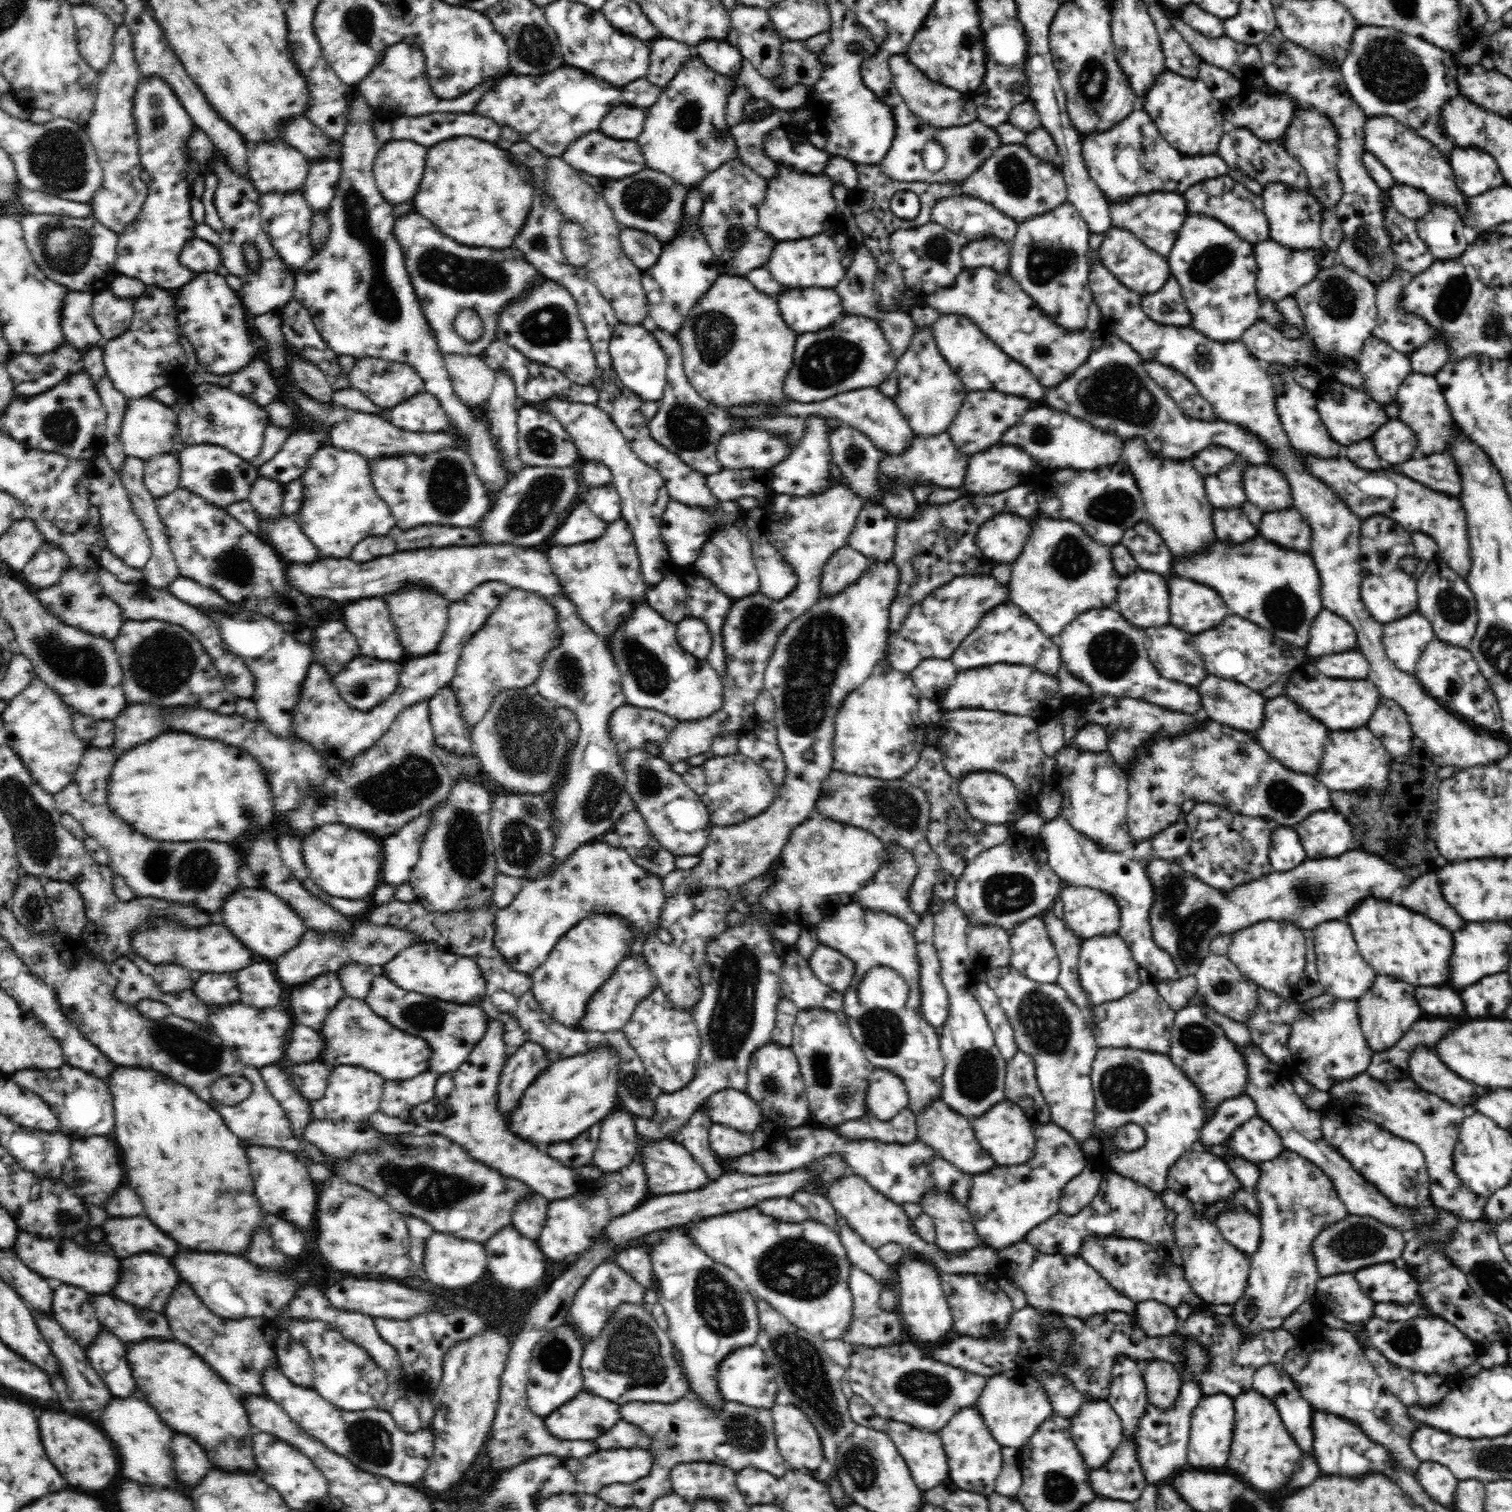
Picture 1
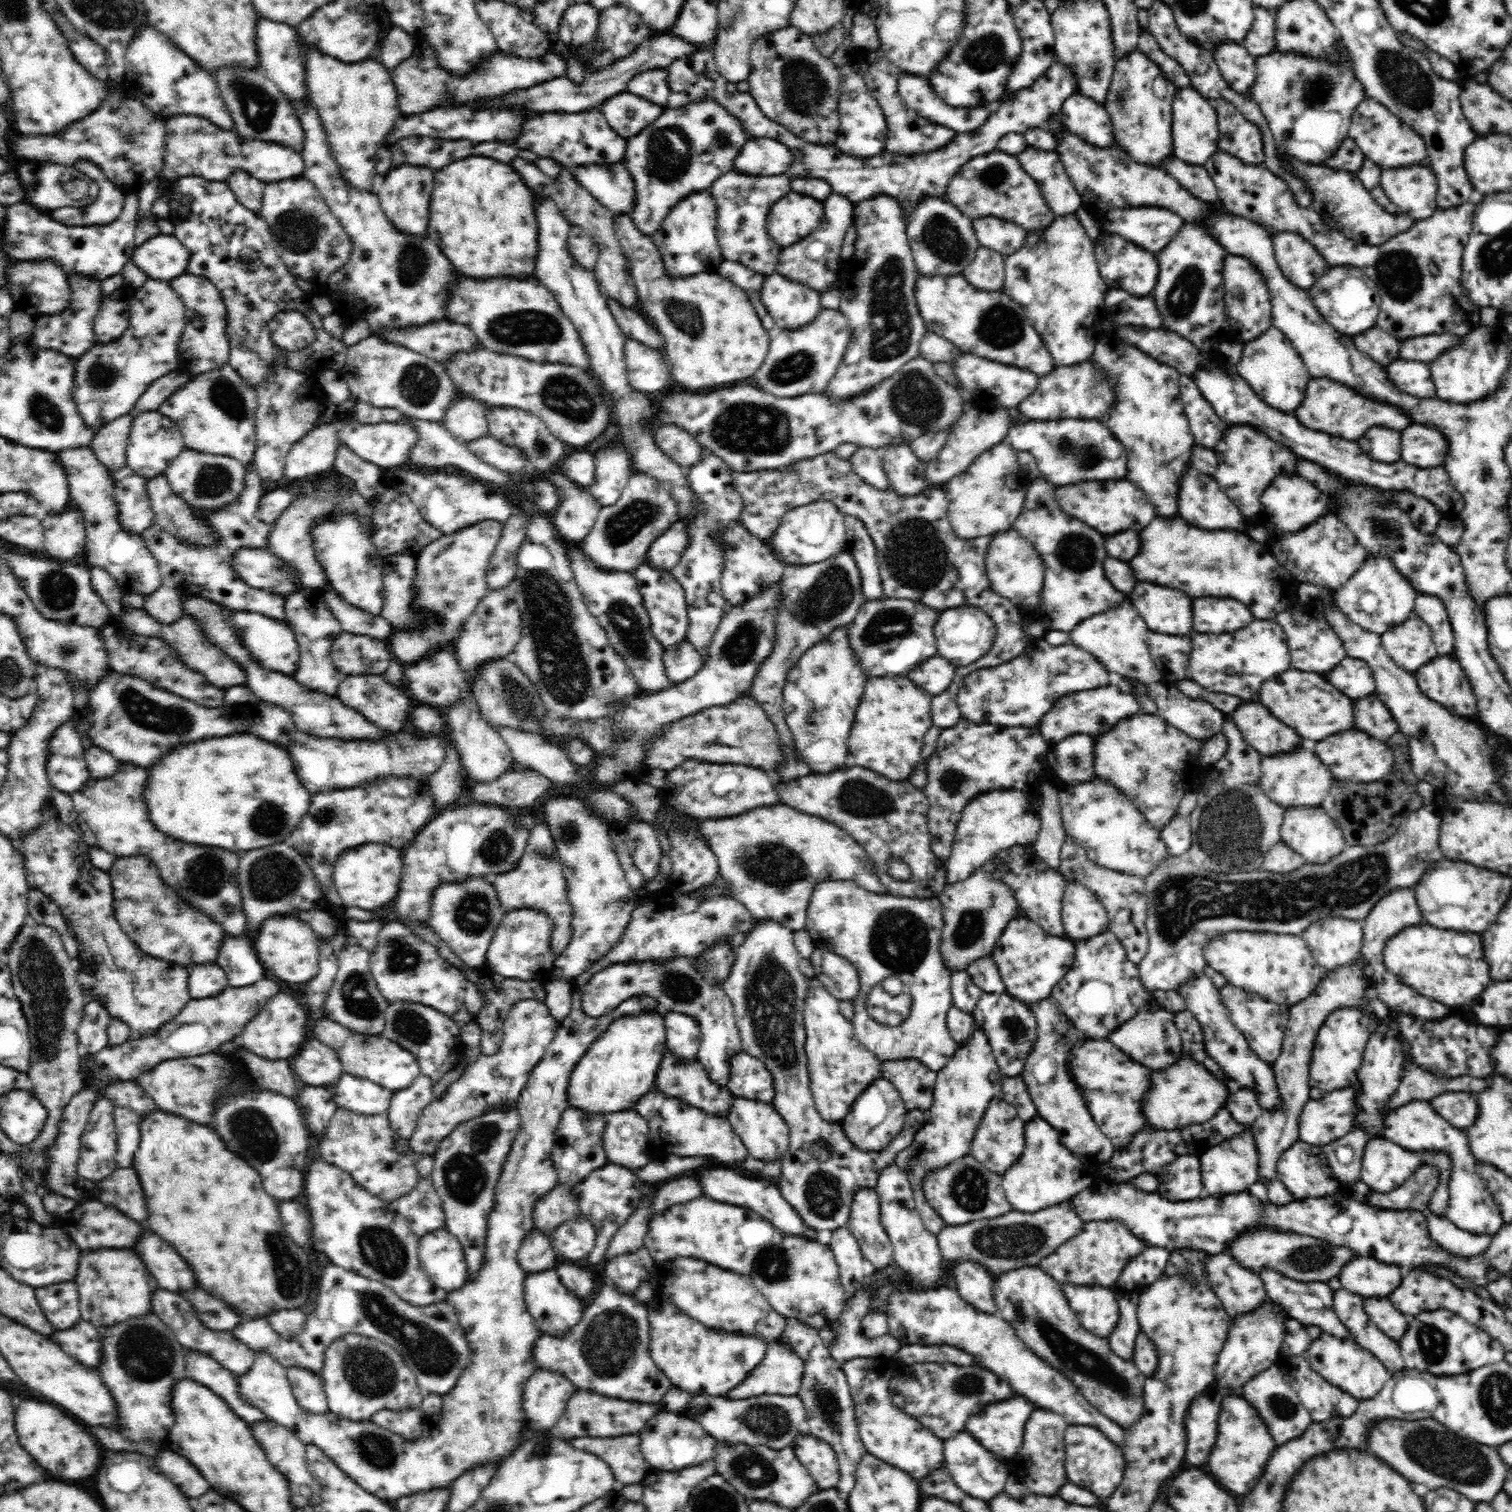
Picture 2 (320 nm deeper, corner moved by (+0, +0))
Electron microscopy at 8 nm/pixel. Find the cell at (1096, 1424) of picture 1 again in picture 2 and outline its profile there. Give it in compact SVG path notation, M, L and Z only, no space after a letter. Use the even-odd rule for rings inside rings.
M1070 1425L1064 1434L1064 1443L1066 1446L1065 1456L1065 1474L1068 1476L1068 1481L1071 1484L1076 1484L1084 1490L1092 1492L1098 1497L1101 1506L1115 1493L1116 1487L1124 1480L1125 1458L1122 1454L1122 1449L1115 1446L1100 1430L1092 1426Z

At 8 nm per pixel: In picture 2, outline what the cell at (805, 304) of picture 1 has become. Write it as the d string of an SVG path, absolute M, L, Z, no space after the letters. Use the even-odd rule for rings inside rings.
M775 271L764 275L760 301L779 329L806 326L820 312L820 292Z

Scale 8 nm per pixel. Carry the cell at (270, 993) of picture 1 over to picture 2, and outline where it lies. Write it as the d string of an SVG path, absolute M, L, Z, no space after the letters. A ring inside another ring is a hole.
M226 934L217 956L214 964L226 973L229 987L250 986L267 975L253 941L244 935Z

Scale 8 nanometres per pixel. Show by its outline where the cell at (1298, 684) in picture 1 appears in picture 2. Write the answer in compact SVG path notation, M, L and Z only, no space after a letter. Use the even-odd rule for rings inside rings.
M1289 668L1274 679L1264 681L1256 694L1260 706L1270 711L1277 720L1292 726L1302 738L1324 740L1354 726L1354 702L1318 674Z

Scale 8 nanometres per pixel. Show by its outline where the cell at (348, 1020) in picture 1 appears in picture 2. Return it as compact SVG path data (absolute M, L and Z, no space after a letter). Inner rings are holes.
M326 1018L318 1020L314 1024L314 1034L320 1042L324 1042L326 1046L330 1046L338 1052L344 1073L371 1080L393 1093L408 1088L421 1074L413 1054L396 1042L384 1038L381 1034L380 1036L356 1034L356 1032Z

